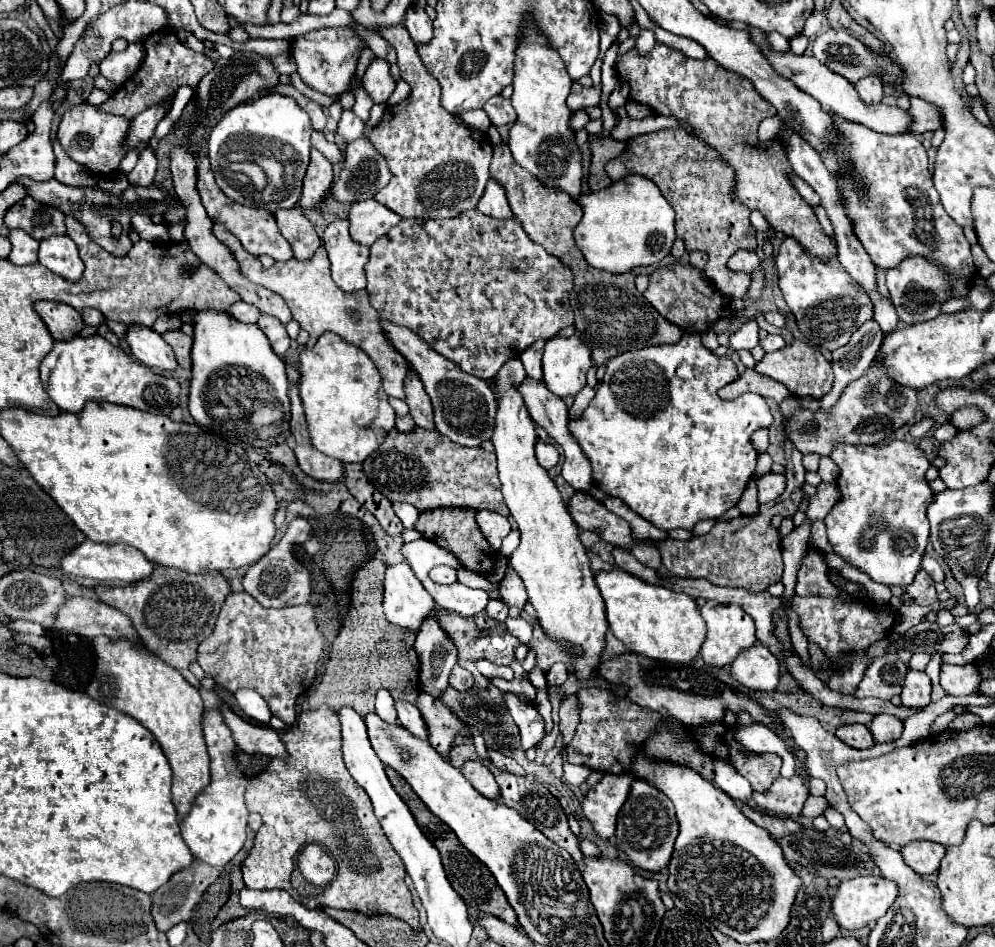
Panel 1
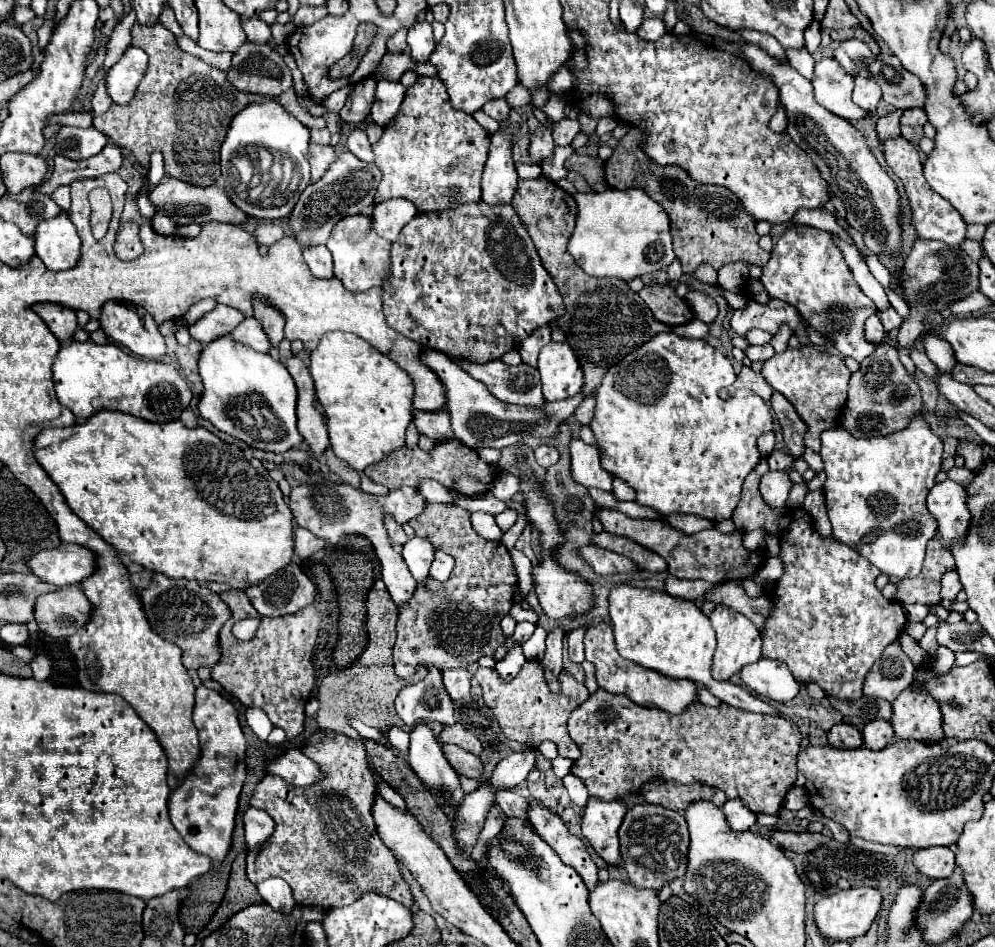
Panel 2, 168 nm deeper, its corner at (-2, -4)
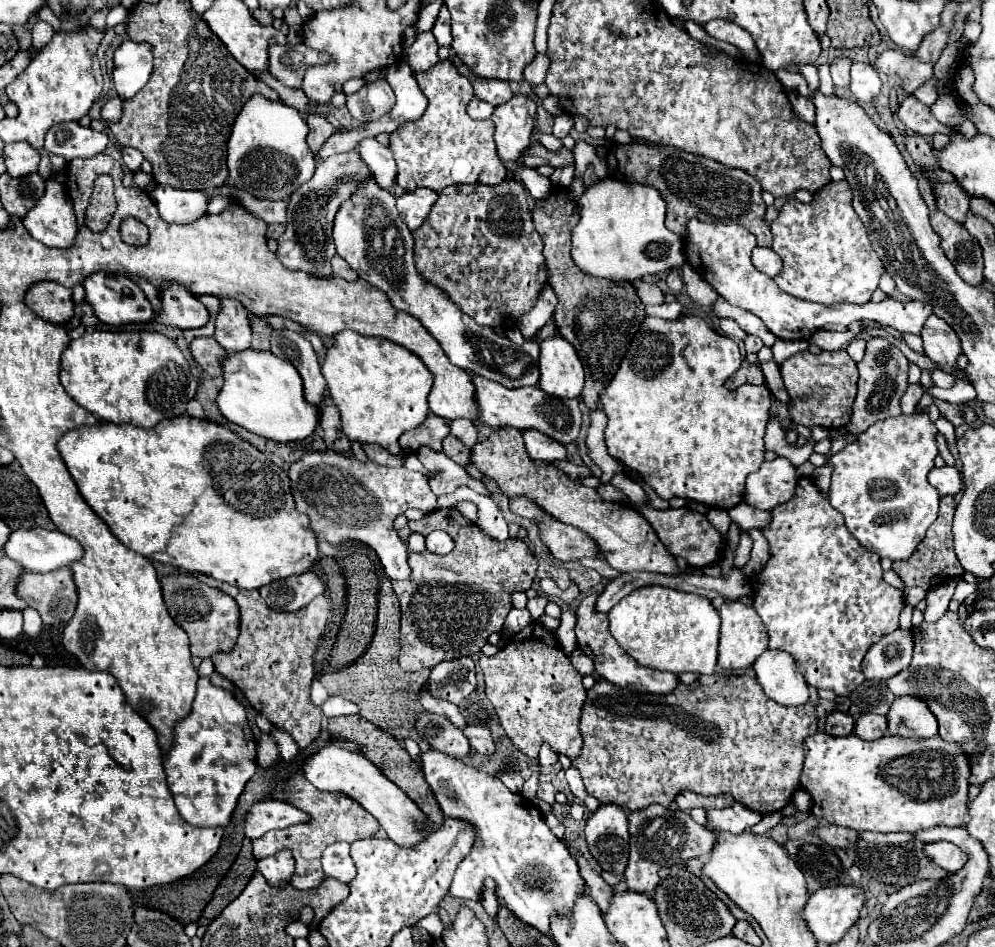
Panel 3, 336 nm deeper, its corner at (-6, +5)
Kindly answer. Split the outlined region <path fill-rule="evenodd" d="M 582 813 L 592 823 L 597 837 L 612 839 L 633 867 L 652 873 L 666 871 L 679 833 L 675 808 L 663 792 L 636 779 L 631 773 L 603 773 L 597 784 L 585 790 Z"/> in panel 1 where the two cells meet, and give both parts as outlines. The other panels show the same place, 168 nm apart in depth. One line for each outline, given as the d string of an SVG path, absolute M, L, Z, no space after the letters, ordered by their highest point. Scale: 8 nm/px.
M603 773L597 784L585 790L588 794L581 798L582 813L592 823L597 837L612 839L615 835L618 813L634 780L637 779L631 773Z
M634 780L622 809L617 816L613 843L622 851L633 867L652 873L666 871L673 846L679 833L675 808L663 792L643 780Z

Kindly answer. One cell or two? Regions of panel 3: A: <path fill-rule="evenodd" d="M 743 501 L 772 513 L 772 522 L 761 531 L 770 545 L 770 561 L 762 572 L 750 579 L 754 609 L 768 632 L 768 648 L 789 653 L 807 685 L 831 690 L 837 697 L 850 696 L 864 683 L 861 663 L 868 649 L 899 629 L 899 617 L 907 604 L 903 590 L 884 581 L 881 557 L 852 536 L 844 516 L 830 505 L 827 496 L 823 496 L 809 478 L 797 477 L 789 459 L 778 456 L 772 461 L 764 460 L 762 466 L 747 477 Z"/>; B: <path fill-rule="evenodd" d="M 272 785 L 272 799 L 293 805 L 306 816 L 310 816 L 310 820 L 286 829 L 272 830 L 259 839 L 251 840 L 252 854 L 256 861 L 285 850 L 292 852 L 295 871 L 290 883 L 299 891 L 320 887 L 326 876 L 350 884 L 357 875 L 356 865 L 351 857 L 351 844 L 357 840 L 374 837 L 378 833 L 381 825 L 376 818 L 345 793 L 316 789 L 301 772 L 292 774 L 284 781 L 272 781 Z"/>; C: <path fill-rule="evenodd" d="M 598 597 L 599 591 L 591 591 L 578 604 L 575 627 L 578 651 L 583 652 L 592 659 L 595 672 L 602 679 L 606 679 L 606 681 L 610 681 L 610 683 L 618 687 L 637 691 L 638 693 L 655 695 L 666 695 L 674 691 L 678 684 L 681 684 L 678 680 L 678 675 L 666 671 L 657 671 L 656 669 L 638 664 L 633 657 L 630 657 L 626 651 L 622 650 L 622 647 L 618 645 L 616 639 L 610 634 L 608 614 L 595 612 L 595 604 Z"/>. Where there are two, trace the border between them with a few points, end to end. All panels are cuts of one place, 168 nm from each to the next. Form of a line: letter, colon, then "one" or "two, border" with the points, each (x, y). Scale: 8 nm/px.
A: two, border (799, 479), (793, 495), (770, 509)
B: two, border (350, 844), (345, 841), (333, 842), (320, 855), (320, 863), (326, 875)
C: one

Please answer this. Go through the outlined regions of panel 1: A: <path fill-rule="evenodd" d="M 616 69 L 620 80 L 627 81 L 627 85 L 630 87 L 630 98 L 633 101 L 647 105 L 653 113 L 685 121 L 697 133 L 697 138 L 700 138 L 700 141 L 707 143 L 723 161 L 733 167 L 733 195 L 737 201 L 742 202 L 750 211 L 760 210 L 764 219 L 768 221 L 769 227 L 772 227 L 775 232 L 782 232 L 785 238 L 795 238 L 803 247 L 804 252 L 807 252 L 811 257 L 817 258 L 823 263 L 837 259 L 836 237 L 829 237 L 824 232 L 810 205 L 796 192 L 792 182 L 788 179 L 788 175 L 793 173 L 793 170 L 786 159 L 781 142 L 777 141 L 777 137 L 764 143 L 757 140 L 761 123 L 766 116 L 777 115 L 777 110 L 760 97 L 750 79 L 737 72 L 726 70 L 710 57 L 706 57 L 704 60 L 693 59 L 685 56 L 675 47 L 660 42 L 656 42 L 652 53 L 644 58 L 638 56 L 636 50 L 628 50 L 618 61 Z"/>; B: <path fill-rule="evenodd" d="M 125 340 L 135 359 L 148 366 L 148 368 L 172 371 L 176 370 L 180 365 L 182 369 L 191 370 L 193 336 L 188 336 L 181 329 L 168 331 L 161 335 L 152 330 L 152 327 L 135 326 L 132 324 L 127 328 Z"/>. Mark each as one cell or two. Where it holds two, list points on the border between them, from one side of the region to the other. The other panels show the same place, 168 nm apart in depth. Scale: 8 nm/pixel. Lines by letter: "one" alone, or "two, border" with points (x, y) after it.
A: one
B: two, border (162, 335), (161, 337), (171, 348), (178, 365)

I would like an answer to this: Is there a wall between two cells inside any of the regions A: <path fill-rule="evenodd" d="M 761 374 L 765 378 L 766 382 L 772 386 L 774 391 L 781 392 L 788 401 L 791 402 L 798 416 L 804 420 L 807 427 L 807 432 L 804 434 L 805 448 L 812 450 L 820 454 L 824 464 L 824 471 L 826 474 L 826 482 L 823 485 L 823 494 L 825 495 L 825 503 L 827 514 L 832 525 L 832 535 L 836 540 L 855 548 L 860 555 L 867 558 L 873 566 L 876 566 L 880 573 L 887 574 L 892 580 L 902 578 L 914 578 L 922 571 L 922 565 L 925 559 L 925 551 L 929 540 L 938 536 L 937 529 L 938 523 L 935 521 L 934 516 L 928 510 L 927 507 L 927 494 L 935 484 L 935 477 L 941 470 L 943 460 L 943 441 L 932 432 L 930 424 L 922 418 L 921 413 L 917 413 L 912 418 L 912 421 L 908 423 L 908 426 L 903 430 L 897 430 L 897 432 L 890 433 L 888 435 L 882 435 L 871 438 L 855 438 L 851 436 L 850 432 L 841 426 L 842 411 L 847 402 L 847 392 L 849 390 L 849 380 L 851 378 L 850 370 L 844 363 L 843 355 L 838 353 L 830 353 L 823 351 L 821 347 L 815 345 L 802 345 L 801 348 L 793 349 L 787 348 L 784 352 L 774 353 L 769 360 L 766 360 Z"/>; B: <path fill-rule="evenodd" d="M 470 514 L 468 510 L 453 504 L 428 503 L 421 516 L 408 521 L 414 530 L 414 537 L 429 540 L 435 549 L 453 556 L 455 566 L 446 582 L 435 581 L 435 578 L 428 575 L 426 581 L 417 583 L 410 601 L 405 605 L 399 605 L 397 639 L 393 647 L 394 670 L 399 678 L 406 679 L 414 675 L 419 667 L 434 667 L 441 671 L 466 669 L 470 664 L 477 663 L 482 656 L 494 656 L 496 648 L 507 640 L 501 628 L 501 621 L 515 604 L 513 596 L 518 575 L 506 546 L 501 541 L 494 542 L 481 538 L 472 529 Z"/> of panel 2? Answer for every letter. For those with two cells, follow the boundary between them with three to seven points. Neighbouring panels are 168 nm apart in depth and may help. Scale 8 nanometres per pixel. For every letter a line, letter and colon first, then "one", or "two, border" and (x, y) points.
A: two, border (840, 426), (831, 426), (820, 433), (819, 452)
B: one

